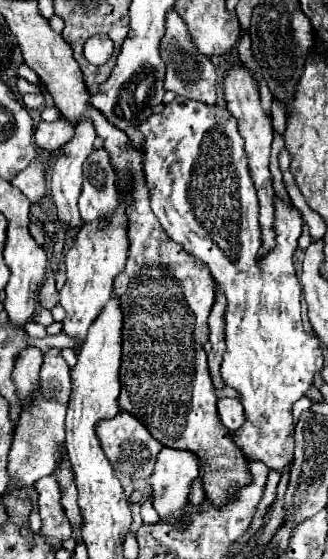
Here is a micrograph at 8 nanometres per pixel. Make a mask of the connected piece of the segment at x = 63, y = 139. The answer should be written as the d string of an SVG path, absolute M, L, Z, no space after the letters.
M64 117L48 123L40 121L36 125L36 145L44 151L56 151L64 143L68 143L74 137L74 125L70 125Z

